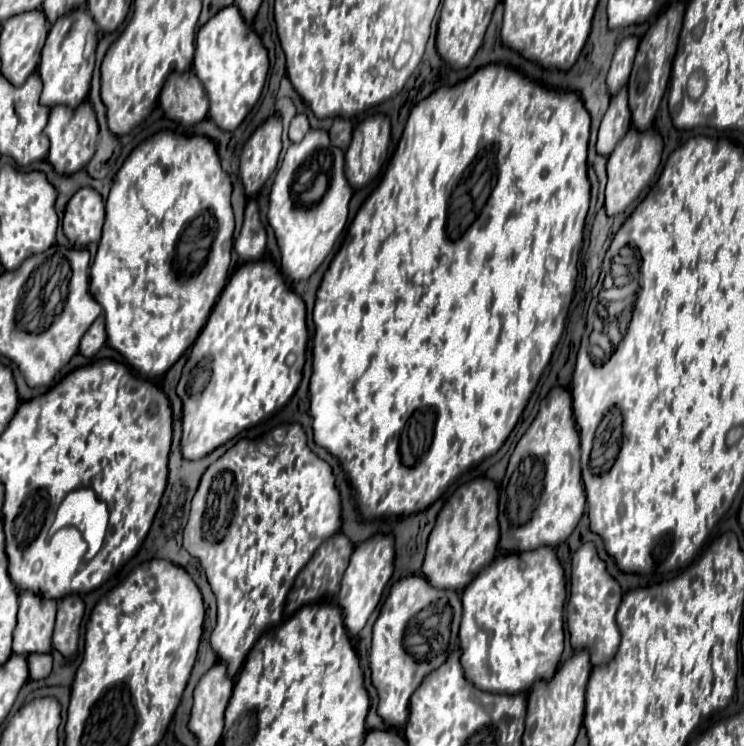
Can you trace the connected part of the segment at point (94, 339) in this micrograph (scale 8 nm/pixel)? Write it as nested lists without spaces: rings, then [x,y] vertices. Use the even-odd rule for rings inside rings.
[[[100,316],[90,326],[90,330],[84,334],[84,338],[80,342],[80,354],[86,358],[92,358],[102,348],[104,342],[106,342],[106,328],[104,328],[104,318]]]

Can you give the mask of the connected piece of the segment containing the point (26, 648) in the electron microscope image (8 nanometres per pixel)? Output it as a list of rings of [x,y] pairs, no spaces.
[[[20,592],[18,604],[20,610],[14,630],[14,654],[30,656],[52,652],[56,602],[34,596],[32,592]]]

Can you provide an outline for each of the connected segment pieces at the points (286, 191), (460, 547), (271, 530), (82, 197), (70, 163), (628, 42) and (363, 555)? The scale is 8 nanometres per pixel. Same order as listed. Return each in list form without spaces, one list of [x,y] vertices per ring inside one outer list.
[[[310,130],[302,142],[290,144],[286,156],[276,170],[276,178],[270,190],[270,206],[268,206],[268,222],[274,228],[276,242],[282,254],[282,274],[290,282],[308,280],[318,266],[326,260],[326,256],[334,250],[338,238],[342,236],[348,222],[348,204],[354,190],[346,182],[344,176],[344,152],[332,146],[326,130]]]
[[[474,480],[460,486],[438,514],[436,526],[428,538],[422,572],[434,588],[464,590],[476,574],[486,568],[498,548],[498,488],[492,480]]]
[[[300,424],[278,426],[260,442],[240,440],[204,472],[192,498],[190,520],[184,528],[184,548],[200,560],[218,598],[218,624],[210,644],[218,660],[226,664],[230,678],[238,674],[258,638],[282,622],[286,594],[298,572],[314,556],[322,540],[334,536],[338,530],[340,494],[334,486],[332,470],[308,448],[308,438]]]
[[[92,188],[78,190],[64,212],[64,234],[74,248],[98,242],[104,224],[104,200]]]
[[[82,104],[82,106],[78,106],[78,110],[70,110],[66,106],[54,106],[54,110],[50,110],[46,134],[50,138],[48,162],[62,176],[76,174],[92,160],[92,156],[96,152],[96,138],[98,138],[96,114],[90,104]]]
[[[634,36],[624,38],[618,44],[616,54],[612,58],[612,68],[608,72],[608,94],[610,96],[618,94],[618,90],[622,90],[622,86],[628,84],[634,56],[636,56],[636,48],[638,48],[638,38],[634,38]]]
[[[376,536],[364,544],[356,546],[356,550],[352,552],[352,558],[344,572],[342,588],[340,588],[340,594],[336,600],[336,604],[342,608],[344,626],[350,636],[356,638],[360,634],[360,630],[366,626],[370,614],[376,610],[376,606],[382,598],[382,592],[384,592],[392,572],[394,572],[394,546],[392,546],[390,536]]]

